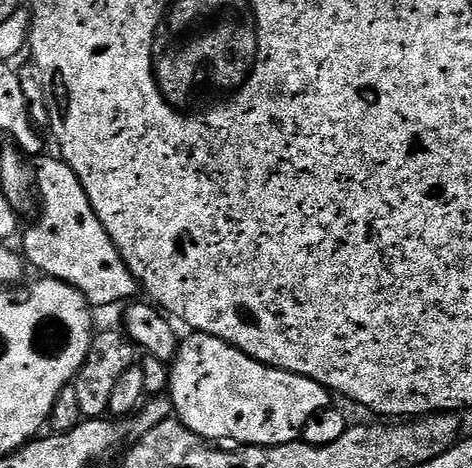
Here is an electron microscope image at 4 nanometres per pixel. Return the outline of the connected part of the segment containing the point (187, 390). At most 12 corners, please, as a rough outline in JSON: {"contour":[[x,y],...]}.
{"contour":[[195,332],[174,415],[208,442],[272,448],[333,404],[304,376]]}

